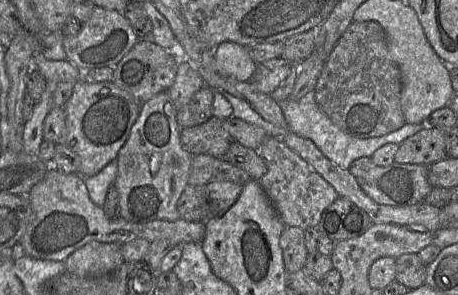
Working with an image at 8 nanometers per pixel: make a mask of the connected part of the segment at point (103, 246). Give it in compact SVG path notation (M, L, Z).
M93 241L70 254L64 264L74 275L94 277L114 271L123 262L120 245Z

